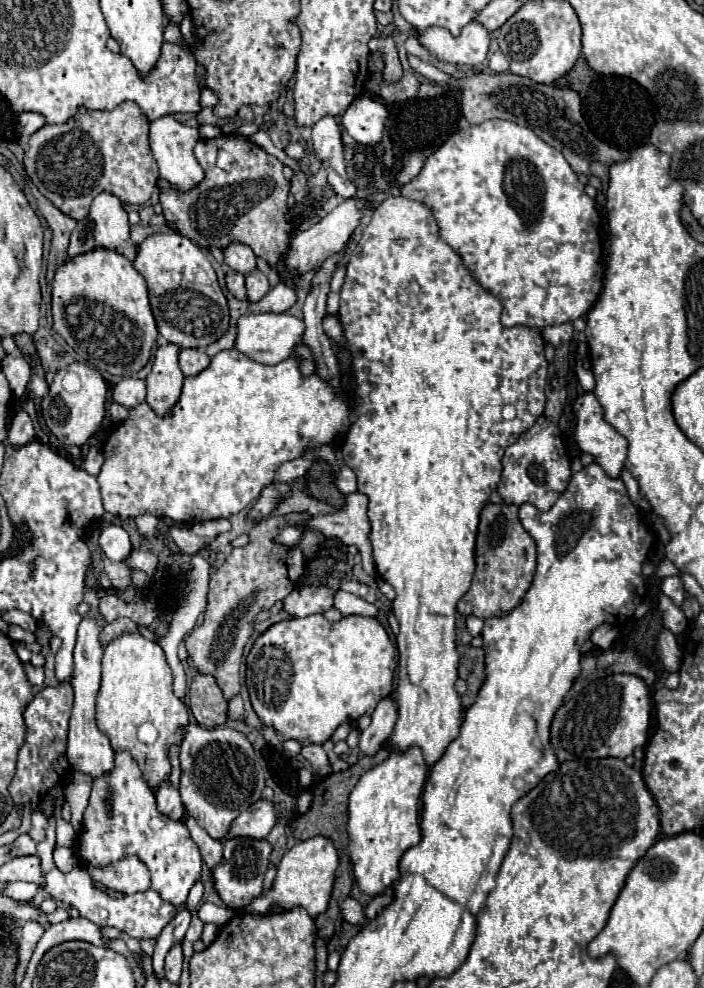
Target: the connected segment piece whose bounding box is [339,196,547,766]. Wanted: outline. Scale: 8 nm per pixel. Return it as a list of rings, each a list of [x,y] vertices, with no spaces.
[[[389,196],[385,198],[379,208],[373,212],[371,222],[363,228],[361,238],[347,262],[347,274],[341,288],[341,308],[339,320],[347,338],[347,348],[353,356],[353,370],[357,380],[357,420],[351,426],[347,440],[343,444],[343,460],[353,472],[357,474],[357,492],[369,498],[367,516],[371,524],[369,540],[373,546],[373,560],[375,568],[385,582],[395,588],[393,600],[393,614],[399,620],[399,634],[397,634],[397,650],[399,650],[399,668],[397,668],[397,708],[399,718],[391,736],[391,744],[405,750],[417,744],[423,750],[423,756],[429,766],[433,766],[449,746],[459,736],[461,720],[463,720],[463,706],[461,698],[455,692],[457,680],[457,664],[459,654],[455,648],[455,614],[457,602],[469,590],[473,572],[475,572],[475,538],[477,538],[477,524],[479,512],[485,506],[489,494],[497,488],[501,480],[501,458],[509,444],[515,444],[519,434],[529,430],[535,420],[543,414],[545,408],[545,380],[547,380],[547,360],[545,360],[545,342],[537,328],[515,326],[507,328],[501,324],[503,304],[485,290],[465,268],[461,256],[441,240],[439,224],[429,206],[409,200],[405,196]]]

